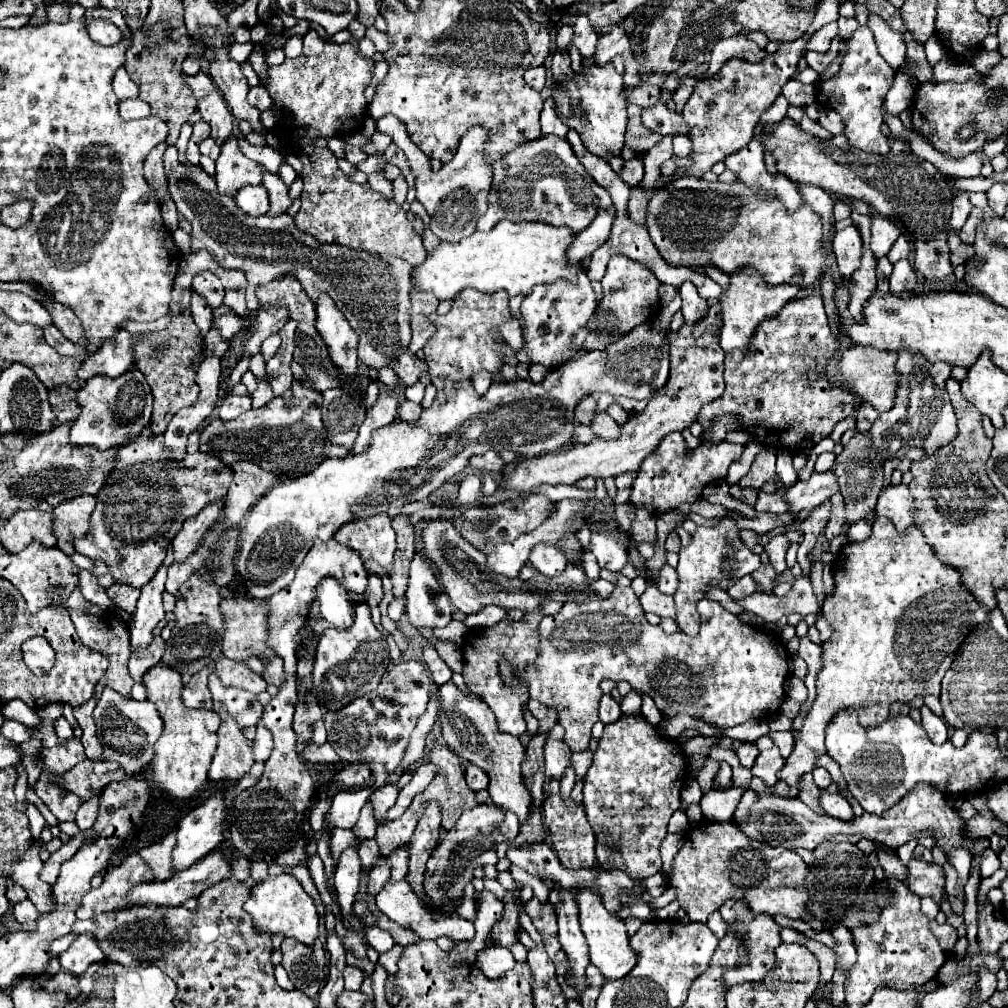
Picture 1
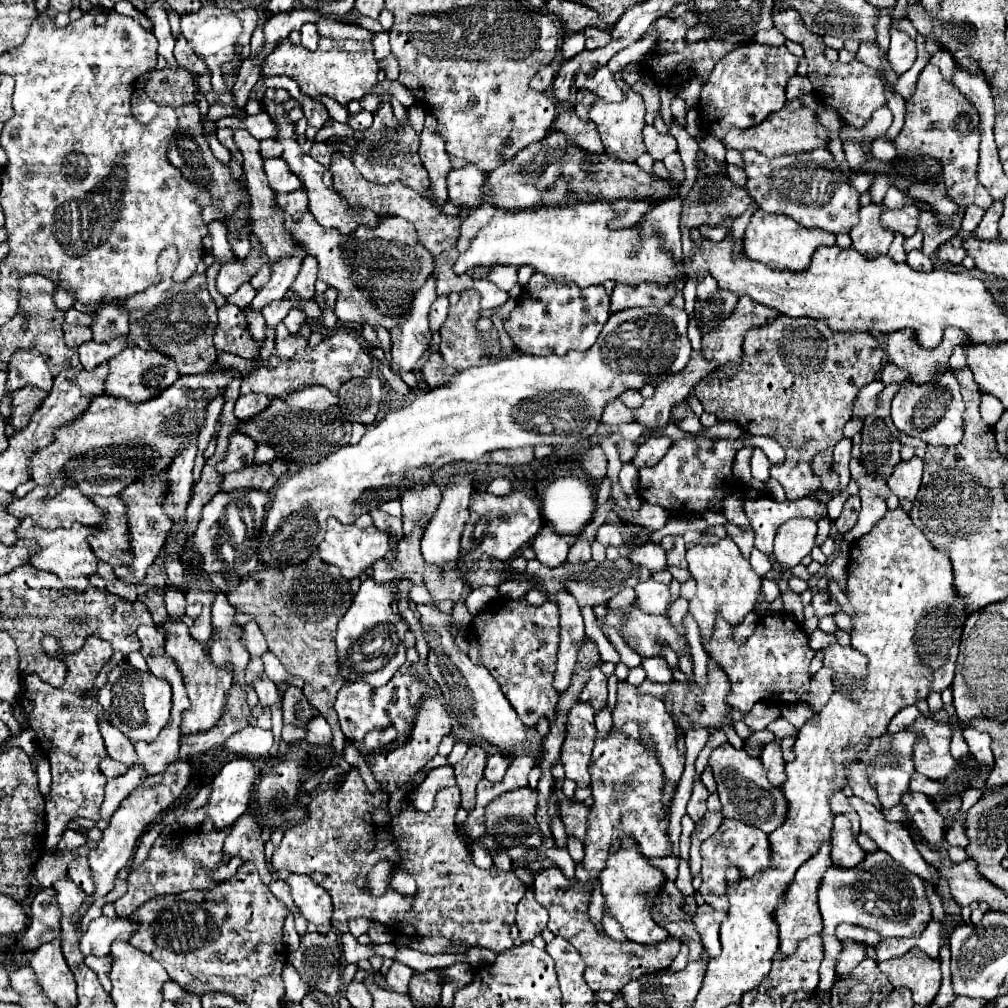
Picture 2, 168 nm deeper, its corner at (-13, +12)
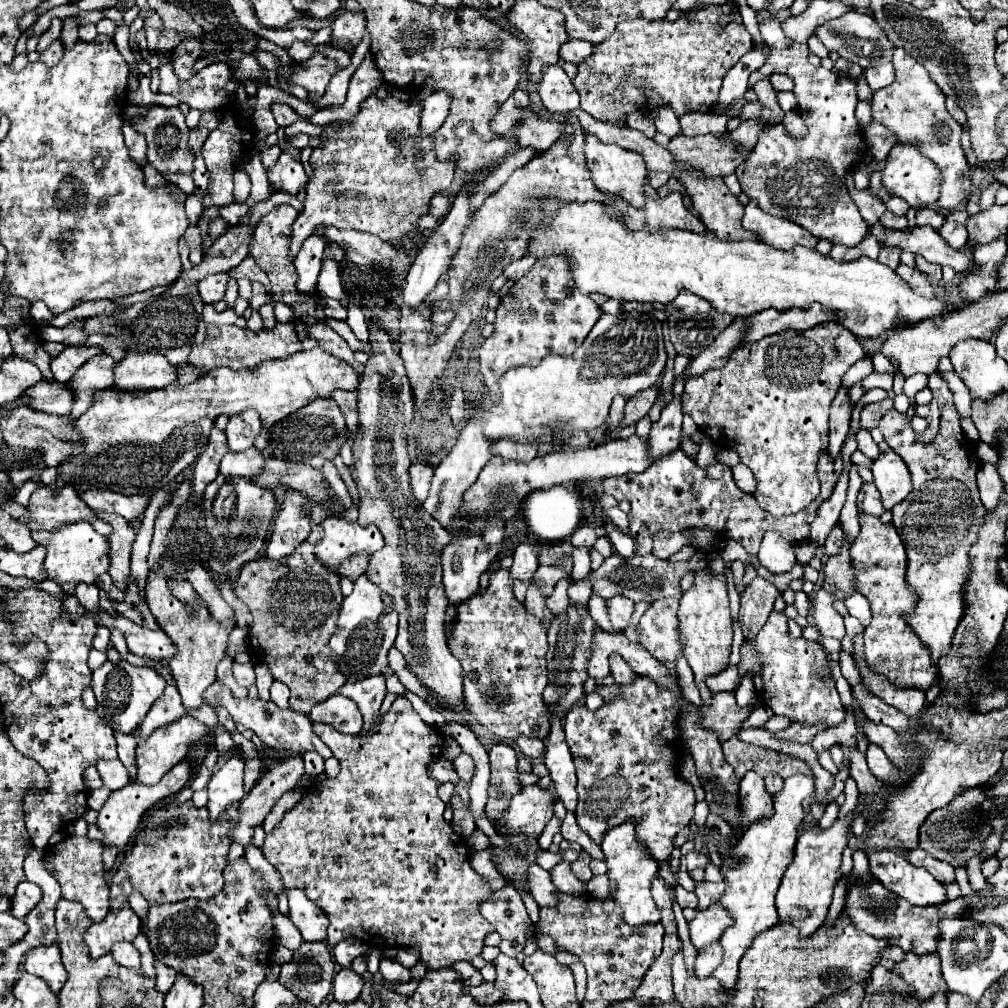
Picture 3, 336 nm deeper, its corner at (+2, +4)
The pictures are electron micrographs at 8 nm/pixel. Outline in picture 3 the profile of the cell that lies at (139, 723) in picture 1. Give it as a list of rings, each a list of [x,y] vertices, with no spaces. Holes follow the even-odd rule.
[[[121,660],[119,664],[105,662],[101,668],[97,668],[93,672],[91,688],[97,696],[97,714],[101,714],[101,718],[105,718],[105,722],[109,722],[113,730],[131,734],[143,722],[149,706],[163,694],[165,680],[153,668],[137,668]]]

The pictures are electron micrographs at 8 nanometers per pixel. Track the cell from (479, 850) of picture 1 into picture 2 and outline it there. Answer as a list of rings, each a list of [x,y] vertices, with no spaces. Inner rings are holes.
[[[530,786],[504,792],[502,796],[498,796],[486,806],[486,834],[490,834],[496,840],[496,844],[502,844],[508,848],[524,844],[530,836],[538,834],[536,806],[538,806],[538,794]]]

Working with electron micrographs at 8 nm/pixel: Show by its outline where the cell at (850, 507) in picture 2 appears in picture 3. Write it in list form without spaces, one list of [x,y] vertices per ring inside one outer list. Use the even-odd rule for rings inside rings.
[[[837,524],[837,526],[833,526],[833,530],[829,532],[829,536],[827,536],[825,544],[823,544],[823,548],[825,548],[825,554],[827,554],[827,556],[831,556],[831,554],[837,554],[837,552],[839,552],[839,546],[841,546],[841,542],[843,542],[843,532],[841,532],[841,526]]]

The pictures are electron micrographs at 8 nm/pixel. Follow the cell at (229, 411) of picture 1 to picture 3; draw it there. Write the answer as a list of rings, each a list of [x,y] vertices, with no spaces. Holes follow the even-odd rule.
[[[245,410],[241,414],[235,414],[233,418],[229,418],[229,424],[225,428],[229,450],[239,452],[251,448],[259,432],[261,432],[261,420],[257,418],[255,410]]]

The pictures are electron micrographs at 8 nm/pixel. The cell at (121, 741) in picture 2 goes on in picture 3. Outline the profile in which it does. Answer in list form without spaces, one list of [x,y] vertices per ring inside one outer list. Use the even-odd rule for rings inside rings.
[[[97,760],[95,768],[99,770],[101,774],[101,780],[107,788],[111,790],[119,790],[121,786],[125,786],[129,782],[129,776],[127,776],[127,770],[125,766],[121,764],[121,760]]]

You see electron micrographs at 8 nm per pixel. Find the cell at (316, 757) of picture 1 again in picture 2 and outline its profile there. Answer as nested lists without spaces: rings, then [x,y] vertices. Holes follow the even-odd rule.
[[[318,714],[318,716],[310,718],[310,722],[306,724],[306,738],[304,740],[310,744],[330,744],[332,732],[330,732],[330,726],[324,720],[324,716]]]

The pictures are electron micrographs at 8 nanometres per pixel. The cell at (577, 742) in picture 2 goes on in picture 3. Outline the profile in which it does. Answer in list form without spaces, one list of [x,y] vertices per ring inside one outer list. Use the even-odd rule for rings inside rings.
[[[551,720],[551,734],[547,738],[545,748],[545,766],[553,778],[557,798],[563,800],[567,810],[575,810],[577,792],[575,792],[575,764],[573,754],[569,754],[569,746],[565,742],[565,732],[561,730],[561,720]]]

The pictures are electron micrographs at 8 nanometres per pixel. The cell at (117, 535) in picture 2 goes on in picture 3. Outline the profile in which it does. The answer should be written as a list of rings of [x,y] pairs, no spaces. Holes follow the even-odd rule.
[[[95,512],[101,520],[107,520],[113,526],[113,532],[107,536],[109,544],[109,576],[113,578],[113,584],[121,590],[127,588],[127,580],[131,578],[129,574],[129,558],[131,558],[131,544],[135,542],[135,532],[133,528],[119,516],[109,514],[109,512]]]

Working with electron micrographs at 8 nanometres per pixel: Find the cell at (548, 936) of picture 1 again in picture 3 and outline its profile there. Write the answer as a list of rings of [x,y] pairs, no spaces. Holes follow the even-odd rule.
[[[557,892],[557,906],[539,908],[539,922],[535,932],[539,936],[551,936],[557,950],[567,950],[575,954],[587,973],[587,990],[585,998],[589,1001],[603,1000],[609,1002],[624,1001],[633,998],[645,970],[661,954],[663,926],[639,926],[631,928],[621,920],[621,910],[613,900],[597,900],[591,896],[573,896]]]

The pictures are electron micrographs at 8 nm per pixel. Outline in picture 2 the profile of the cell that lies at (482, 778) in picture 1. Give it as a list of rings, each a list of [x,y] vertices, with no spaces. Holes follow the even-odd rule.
[[[496,752],[496,754],[488,756],[488,764],[486,764],[484,776],[490,782],[500,782],[504,778],[504,772],[506,772],[508,766],[510,766],[510,758],[506,754],[502,754],[502,752]]]

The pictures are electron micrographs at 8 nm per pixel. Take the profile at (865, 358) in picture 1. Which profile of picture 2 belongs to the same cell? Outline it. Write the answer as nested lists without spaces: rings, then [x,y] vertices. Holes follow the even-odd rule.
[[[946,328],[944,338],[940,346],[926,350],[922,348],[912,330],[900,330],[888,334],[888,358],[890,362],[898,364],[898,368],[906,368],[910,372],[910,380],[914,384],[926,384],[936,380],[940,372],[948,366],[948,358],[958,344],[966,344],[968,336],[962,330],[956,328]]]

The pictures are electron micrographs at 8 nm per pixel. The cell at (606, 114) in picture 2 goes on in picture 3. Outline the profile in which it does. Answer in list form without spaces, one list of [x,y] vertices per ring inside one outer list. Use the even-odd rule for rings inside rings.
[[[585,134],[587,146],[585,146],[585,156],[587,156],[587,170],[591,172],[591,180],[599,190],[611,192],[623,200],[627,200],[629,204],[633,204],[635,208],[643,208],[645,198],[643,198],[643,186],[645,186],[645,164],[641,154],[621,148],[617,144],[605,144],[601,142],[597,136],[593,134]]]

